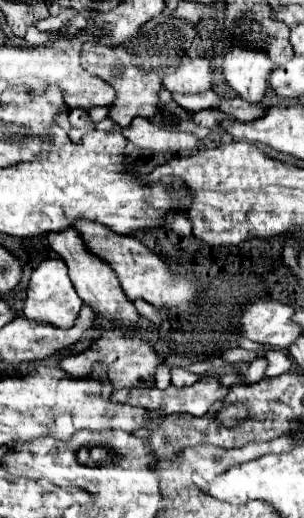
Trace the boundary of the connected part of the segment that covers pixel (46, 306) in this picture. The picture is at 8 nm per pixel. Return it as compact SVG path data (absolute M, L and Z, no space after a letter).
M47 257L43 263L31 273L31 281L27 285L27 297L25 297L25 307L23 313L27 319L57 325L59 329L67 329L75 323L77 313L81 309L83 301L73 289L73 283L69 281L67 275L67 265L61 257Z

